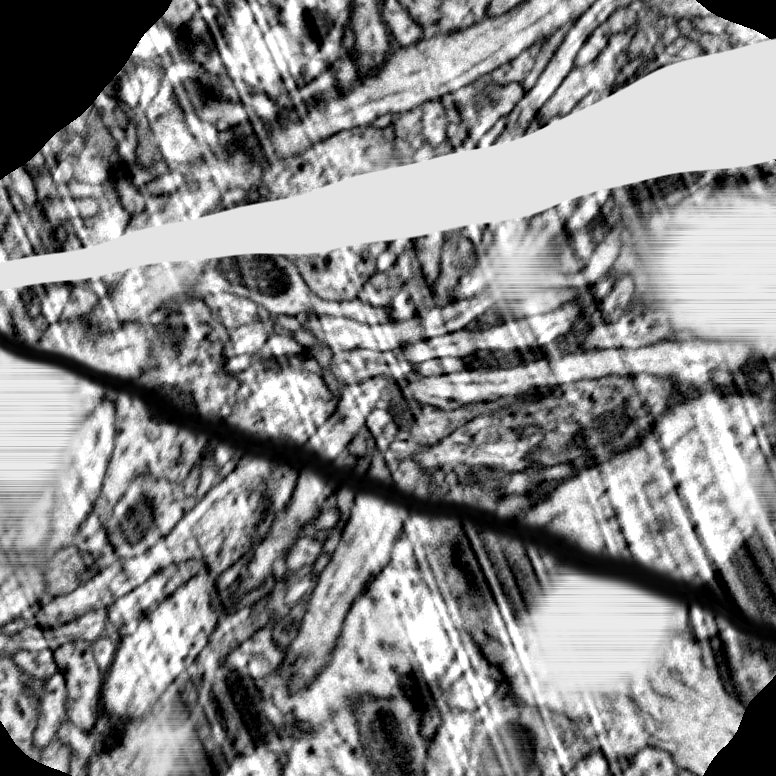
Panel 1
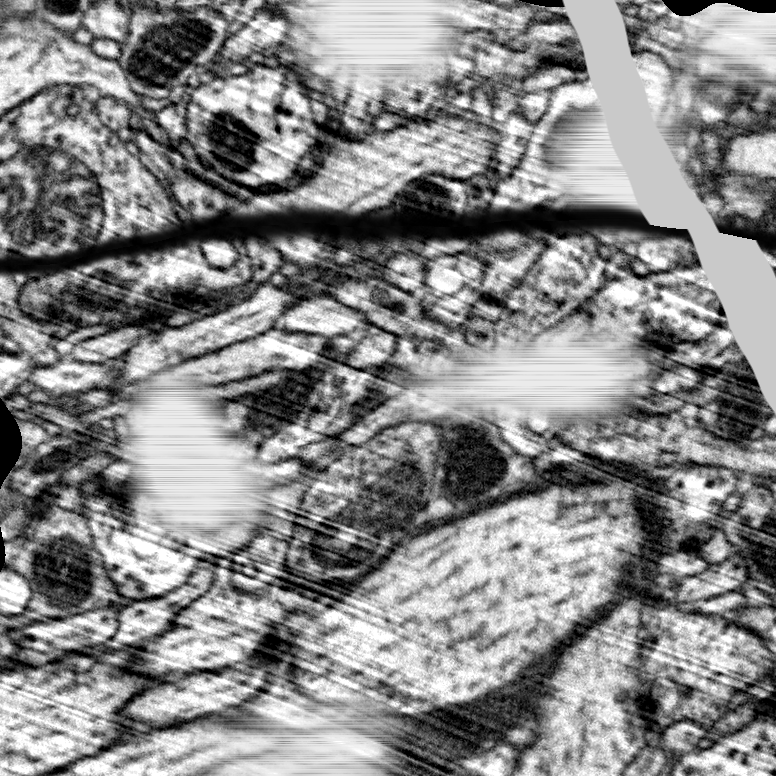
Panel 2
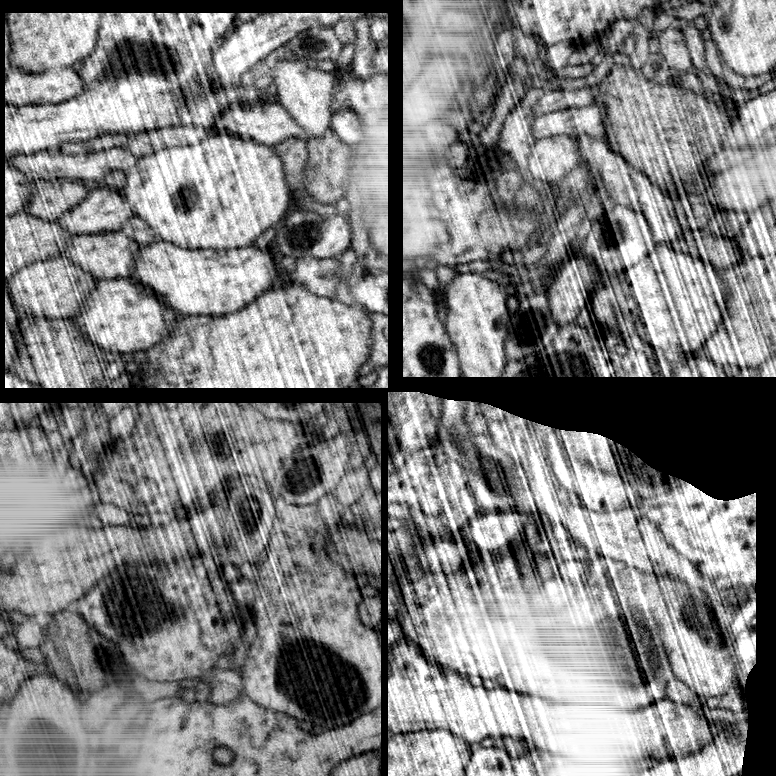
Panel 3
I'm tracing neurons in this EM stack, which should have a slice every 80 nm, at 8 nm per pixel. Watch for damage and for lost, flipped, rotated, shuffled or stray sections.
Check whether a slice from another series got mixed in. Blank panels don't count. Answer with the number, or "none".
3

